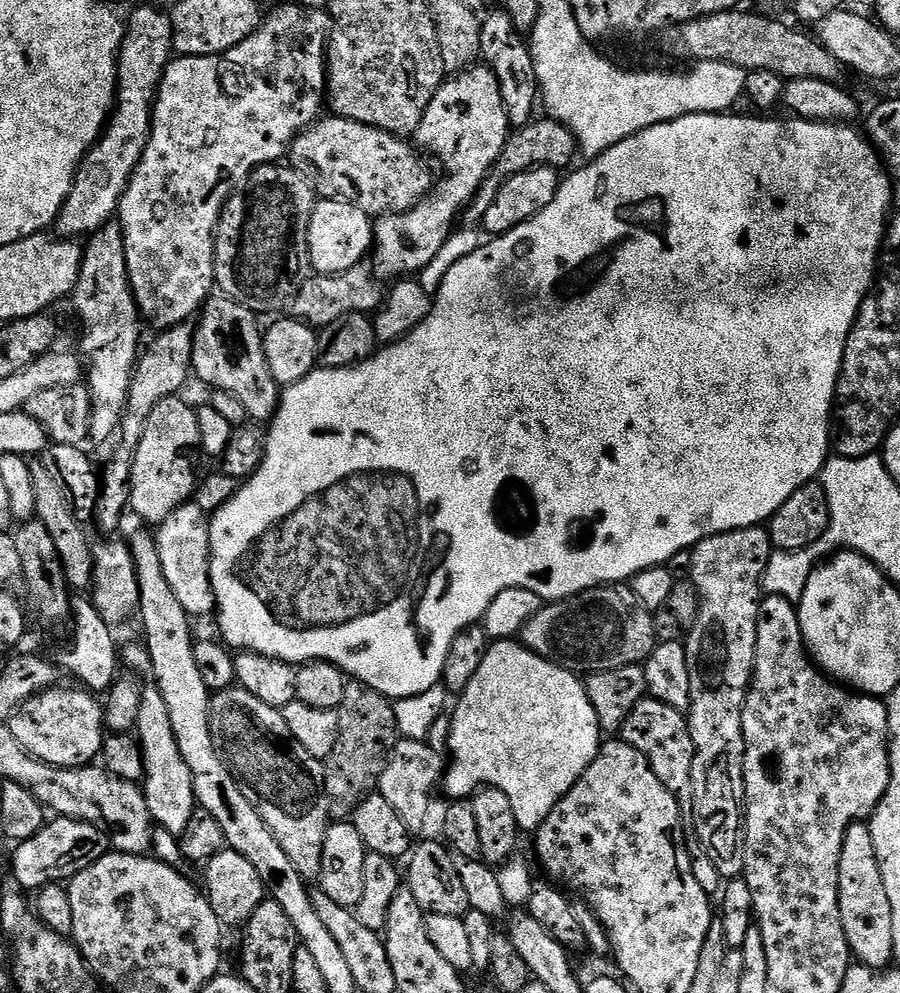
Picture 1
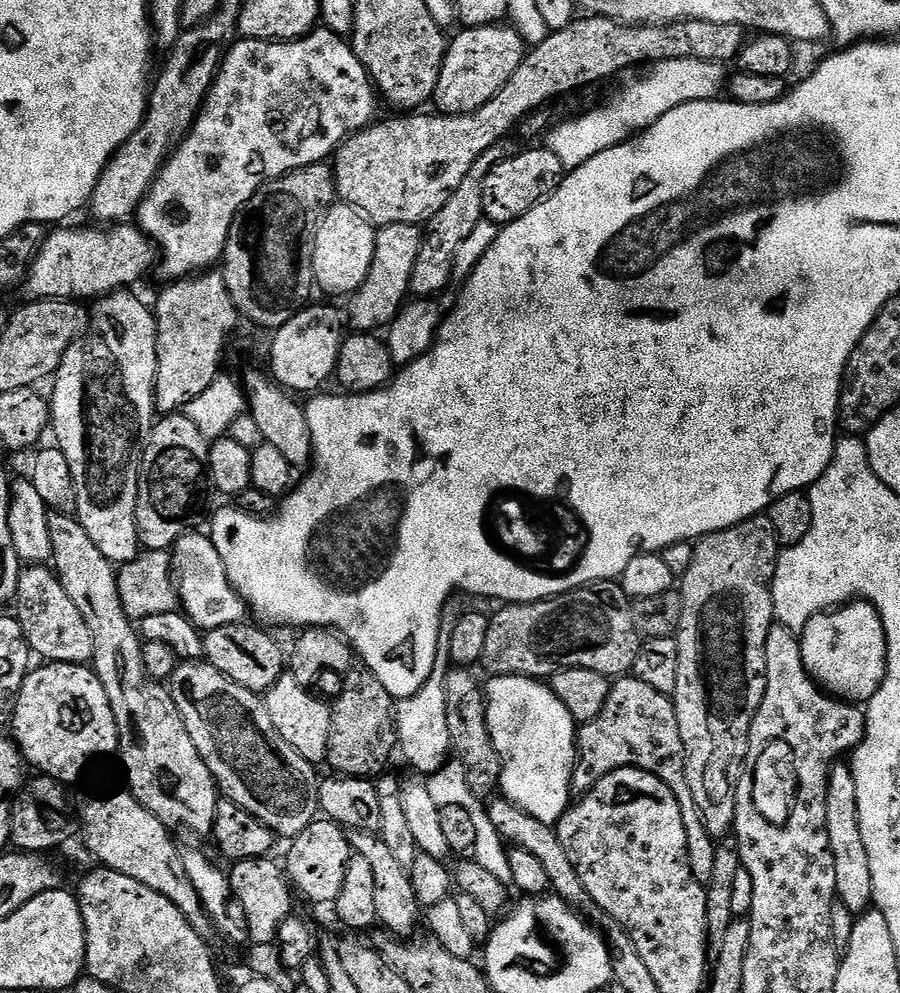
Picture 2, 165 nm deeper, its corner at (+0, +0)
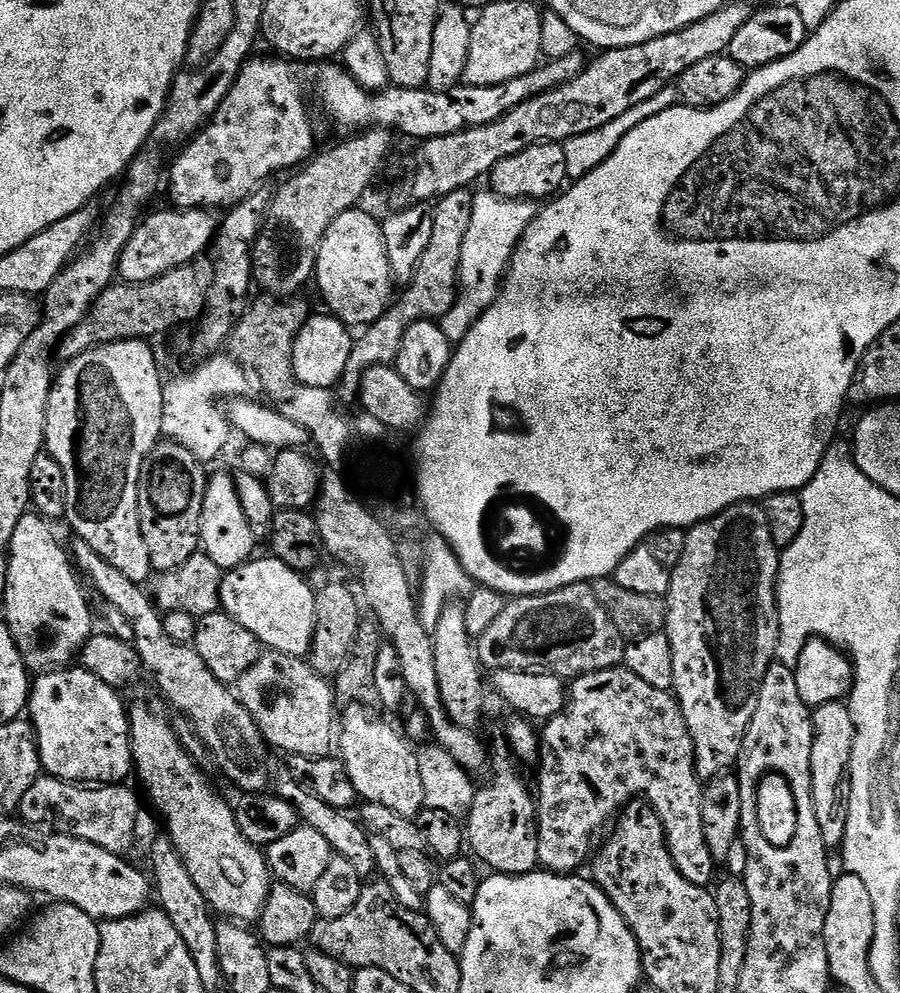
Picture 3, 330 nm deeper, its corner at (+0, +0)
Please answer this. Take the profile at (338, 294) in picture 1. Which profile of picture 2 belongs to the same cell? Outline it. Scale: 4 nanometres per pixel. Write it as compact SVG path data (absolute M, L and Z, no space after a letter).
M390 224L381 227L376 233L376 249L374 250L374 262L370 266L370 274L366 282L357 292L347 297L348 312L346 308L346 320L353 324L355 331L360 334L376 334L387 329L392 319L399 314L410 296L412 287L412 275L414 274L414 262L418 262L418 254L424 245L424 232L418 224Z

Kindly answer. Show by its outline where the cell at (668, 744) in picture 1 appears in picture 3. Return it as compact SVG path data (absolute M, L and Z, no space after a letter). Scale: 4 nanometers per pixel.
M623 666L598 670L571 681L563 712L547 721L543 728L542 744L547 751L548 748L552 751L552 769L541 776L540 792L538 788L541 869L561 874L579 873L580 867L584 863L585 867L601 847L602 836L596 832L607 826L608 819L610 824L630 801L643 798L660 815L668 835L668 849L683 876L700 888L708 888L717 879L718 865L710 854L710 846L706 846L706 830L702 830L702 781L696 775L694 742L672 692L649 686Z

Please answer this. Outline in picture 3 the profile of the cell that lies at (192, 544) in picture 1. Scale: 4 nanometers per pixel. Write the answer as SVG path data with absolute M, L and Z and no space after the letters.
M271 554L265 556L265 560L257 559L255 563L242 564L224 572L220 587L221 609L246 626L246 630L250 630L250 634L254 634L265 649L307 657L312 650L316 625L316 592L304 581L307 579L286 566L286 562Z

